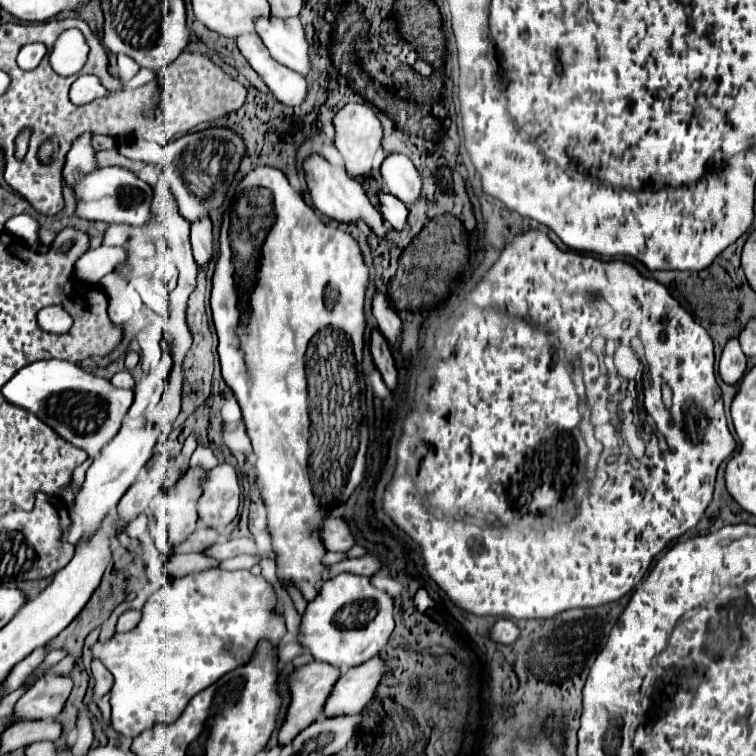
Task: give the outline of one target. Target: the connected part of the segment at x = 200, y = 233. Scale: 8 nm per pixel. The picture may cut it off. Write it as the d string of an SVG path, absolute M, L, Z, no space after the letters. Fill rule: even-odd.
M201 218L197 224L191 228L191 244L193 244L193 254L195 262L207 270L211 258L213 258L213 228L211 220Z

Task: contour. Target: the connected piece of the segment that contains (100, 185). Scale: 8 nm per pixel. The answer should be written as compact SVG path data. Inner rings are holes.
M107 166L81 178L75 196L77 196L77 216L87 220L125 222L131 226L145 226L147 222L153 220L151 212L153 188L131 170L125 170L123 166Z

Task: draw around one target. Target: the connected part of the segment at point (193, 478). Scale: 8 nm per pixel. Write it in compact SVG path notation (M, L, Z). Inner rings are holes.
M189 468L181 480L167 494L167 524L169 544L177 546L185 542L199 526L197 522L197 498L201 498L201 486L207 478L205 468Z

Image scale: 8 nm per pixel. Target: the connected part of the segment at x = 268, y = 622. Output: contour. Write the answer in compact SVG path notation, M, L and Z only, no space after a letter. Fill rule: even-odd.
M213 568L173 578L171 586L149 596L143 606L143 618L135 630L115 634L109 642L97 642L93 648L93 656L101 658L115 678L111 688L111 726L119 734L135 738L159 722L175 722L197 692L215 684L237 666L247 664L261 638L269 638L273 644L281 642L285 636L285 622L281 616L273 614L273 606L273 586L263 576L253 576L249 570L227 572Z

